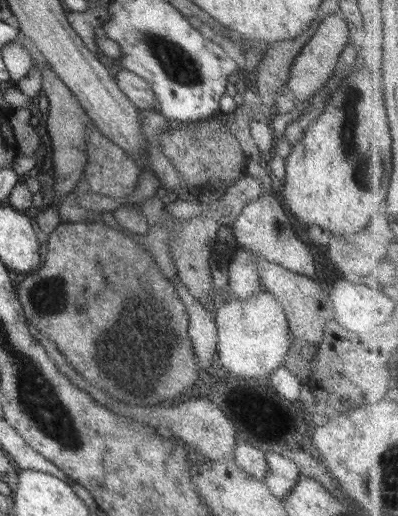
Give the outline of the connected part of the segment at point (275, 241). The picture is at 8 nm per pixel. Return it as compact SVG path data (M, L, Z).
M272 193L259 194L258 200L247 204L235 224L232 226L234 238L239 248L253 250L255 255L263 257L275 265L296 272L306 277L315 277L315 262L309 249L310 243L301 241L292 230L295 223L287 210L283 209L280 202Z

